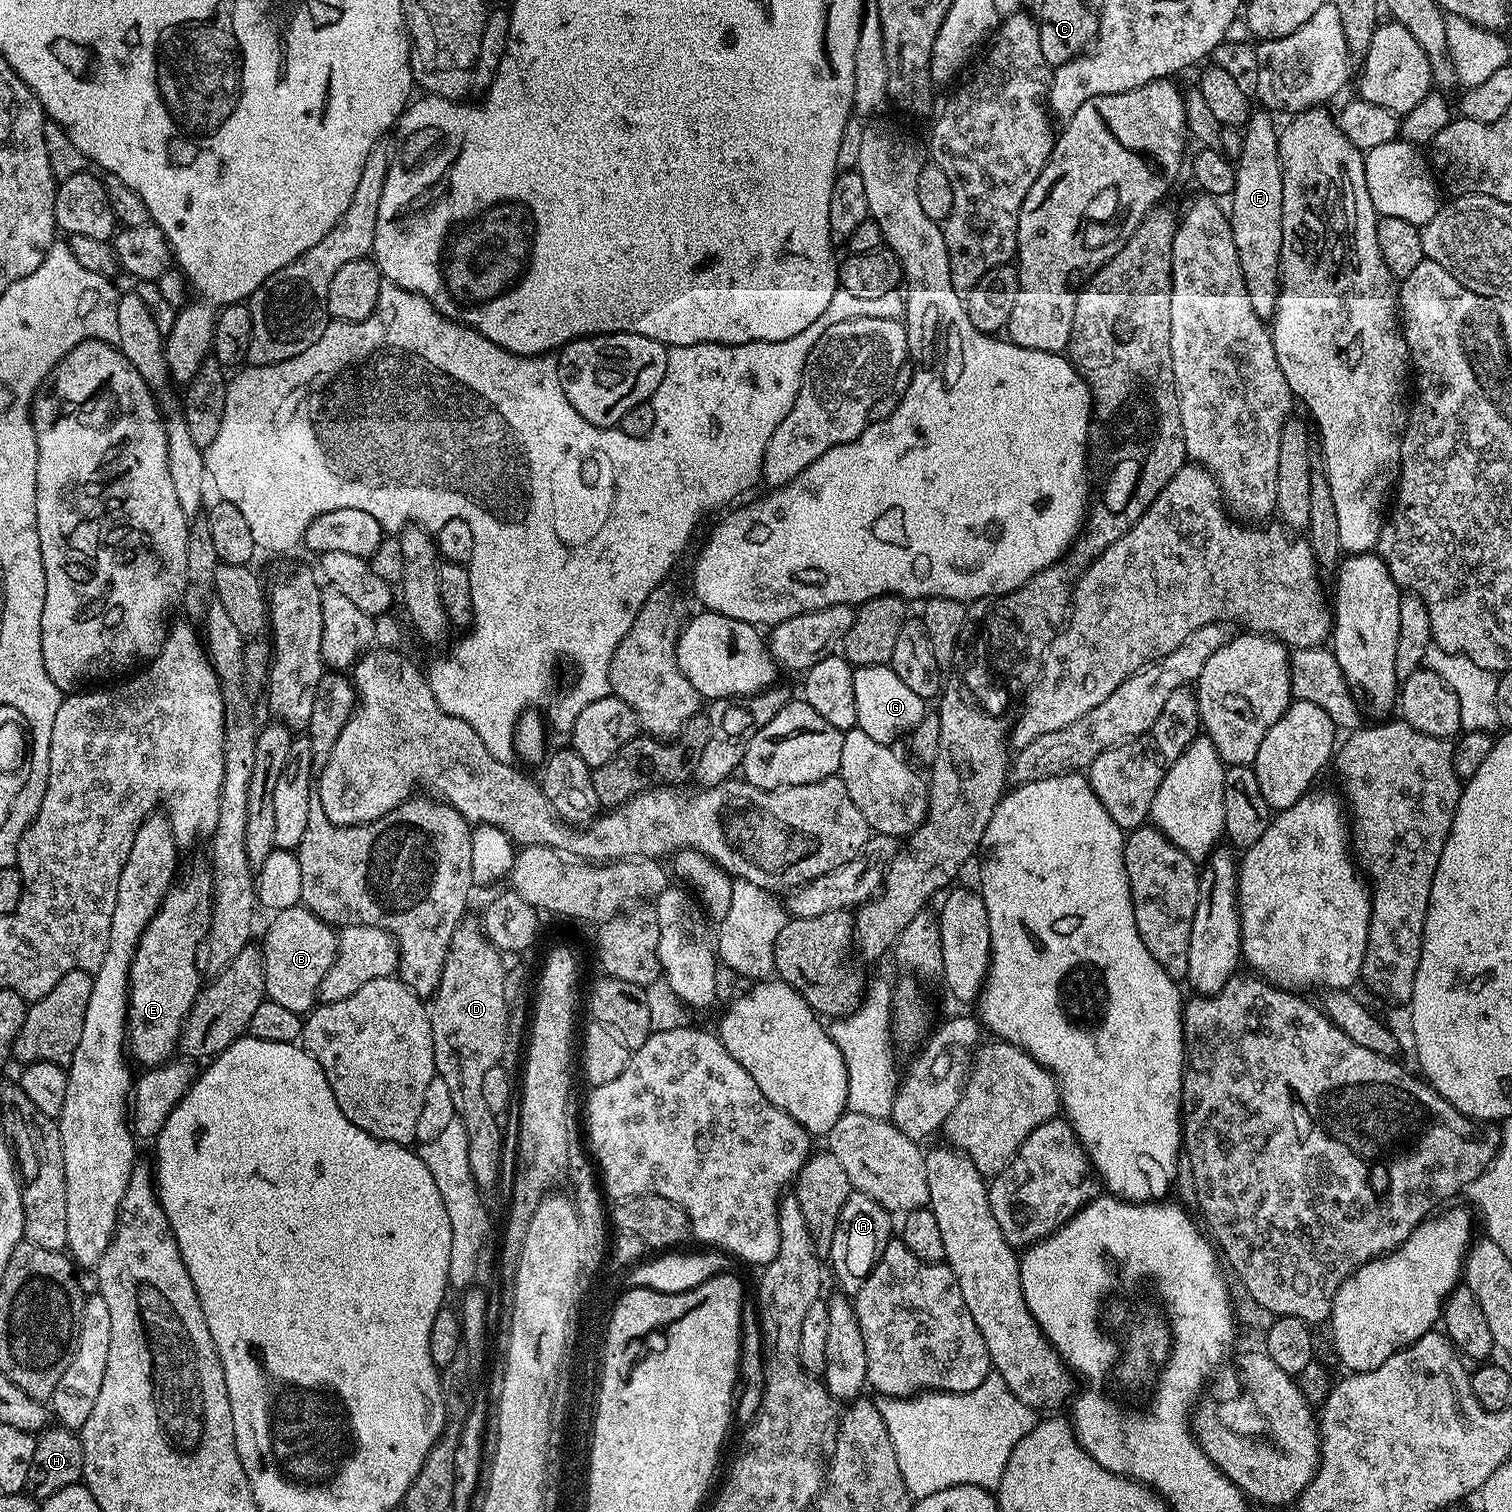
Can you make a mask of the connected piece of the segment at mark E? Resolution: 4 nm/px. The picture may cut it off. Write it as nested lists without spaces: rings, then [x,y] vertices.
[[[204,863],[194,865],[188,876],[183,876],[169,888],[156,917],[146,926],[128,979],[126,1044],[131,1059],[144,1064],[145,1069],[173,1059],[172,1051],[177,1051],[182,1026],[202,987],[196,955],[212,927],[212,874],[209,865]]]

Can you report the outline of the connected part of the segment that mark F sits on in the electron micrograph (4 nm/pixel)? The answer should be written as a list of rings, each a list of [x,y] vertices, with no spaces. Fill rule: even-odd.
[[[1268,110],[1253,111],[1248,117],[1247,124],[1243,125],[1244,141],[1242,154],[1235,161],[1236,185],[1230,197],[1230,219],[1234,246],[1238,250],[1238,262],[1242,270],[1242,278],[1246,286],[1246,294],[1250,298],[1250,306],[1254,314],[1261,320],[1271,321],[1276,313],[1278,294],[1282,287],[1280,278],[1280,251],[1282,250],[1282,170],[1280,169],[1280,138],[1278,124],[1272,121],[1273,113]]]

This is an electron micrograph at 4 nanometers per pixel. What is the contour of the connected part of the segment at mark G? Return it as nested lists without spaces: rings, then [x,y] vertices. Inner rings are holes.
[[[879,664],[878,666],[860,667],[854,670],[854,674],[854,702],[858,713],[857,727],[864,730],[876,742],[882,742],[886,746],[895,745],[898,738],[903,735],[904,738],[916,729],[927,714],[926,702],[920,695],[914,693],[914,690],[906,685],[906,682],[903,682],[898,674],[894,674],[891,665]]]

